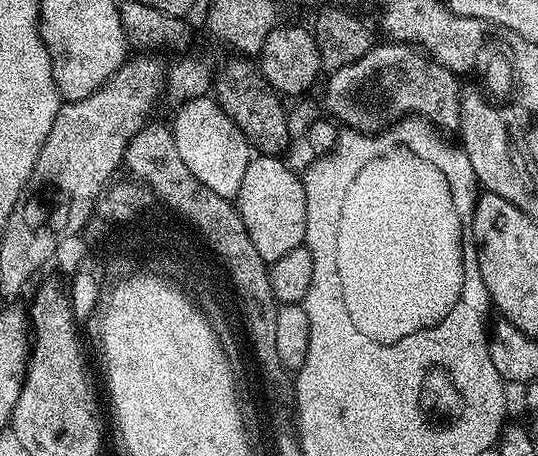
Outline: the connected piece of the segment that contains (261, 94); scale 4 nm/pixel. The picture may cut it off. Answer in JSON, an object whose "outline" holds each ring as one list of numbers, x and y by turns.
{"outline":[[233,59,225,74,215,81,215,100,226,115,235,122,250,146,261,155,281,155,291,145,288,133,288,112,281,106,282,98,265,84,260,72,248,65,248,60]]}

